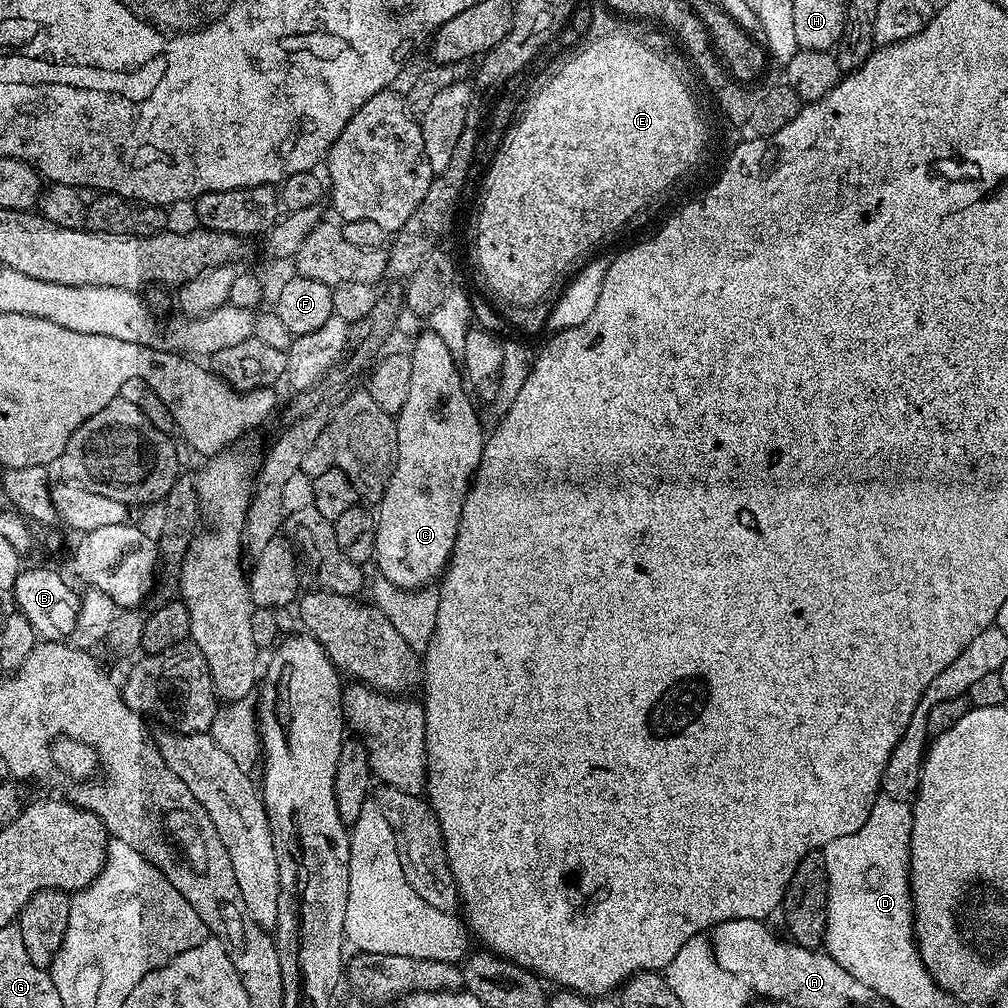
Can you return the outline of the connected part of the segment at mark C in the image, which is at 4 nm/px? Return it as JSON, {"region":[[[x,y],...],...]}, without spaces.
{"region":[[[424,330],[410,347],[410,355],[410,395],[406,397],[406,406],[402,406],[396,416],[396,465],[376,512],[374,564],[380,567],[379,573],[384,578],[400,589],[423,589],[432,584],[431,580],[436,582],[443,577],[448,559],[452,557],[464,499],[474,483],[476,469],[480,467],[486,428],[480,425],[480,416],[472,405],[473,397],[464,393],[466,380],[458,367],[457,357],[438,334]]]}

